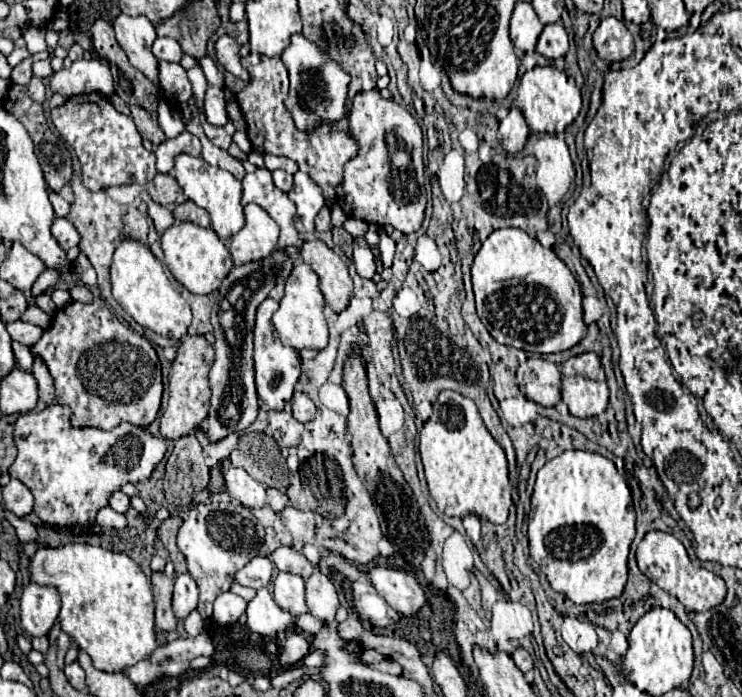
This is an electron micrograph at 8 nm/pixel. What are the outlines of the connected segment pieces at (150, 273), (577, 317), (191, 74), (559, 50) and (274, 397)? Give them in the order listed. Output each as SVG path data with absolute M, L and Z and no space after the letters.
M124 236L114 252L112 266L110 266L110 280L112 280L112 294L116 302L128 312L140 326L150 328L152 332L170 338L170 340L180 340L190 322L192 314L180 292L172 286L168 280L162 262L150 252L146 244L140 240L134 240L130 236Z
M520 228L494 230L472 264L476 310L488 332L506 346L550 354L576 346L586 336L580 284L568 266Z
M196 64L194 68L188 70L188 78L190 78L190 82L192 82L192 90L194 90L196 106L202 108L202 100L204 100L204 92L206 92L206 76L204 76L200 64Z
M552 22L552 24L546 24L540 38L538 38L538 44L536 44L536 52L540 52L542 56L546 58L560 58L568 52L568 34L562 26L562 22Z
M266 298L256 310L256 328L254 328L254 368L256 368L256 390L260 400L266 402L272 410L282 410L294 392L294 384L300 376L300 356L294 348L286 348L272 324L272 314L278 310L278 302Z

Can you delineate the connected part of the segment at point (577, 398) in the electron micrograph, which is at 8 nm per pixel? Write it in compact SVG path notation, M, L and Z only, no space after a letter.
M594 352L578 354L562 364L562 402L578 418L592 418L606 410L608 384Z

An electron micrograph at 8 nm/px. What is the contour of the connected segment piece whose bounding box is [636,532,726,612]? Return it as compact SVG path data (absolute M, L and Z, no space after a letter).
M648 532L642 538L642 542L638 544L636 560L638 560L640 572L644 572L644 576L648 576L652 582L656 582L670 596L676 596L684 604L686 612L706 612L706 610L722 604L722 600L726 596L724 580L706 568L696 568L690 562L684 544L672 534Z

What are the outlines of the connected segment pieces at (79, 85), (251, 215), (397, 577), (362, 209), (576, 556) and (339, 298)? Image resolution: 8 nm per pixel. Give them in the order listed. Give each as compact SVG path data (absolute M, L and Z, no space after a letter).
M77 60L70 68L54 72L50 77L50 90L62 94L64 98L100 92L110 96L114 92L114 82L110 68L100 60Z
M246 204L244 216L244 228L226 242L234 264L262 260L264 256L270 256L278 244L278 224L264 208L258 204Z
M372 568L370 580L378 594L402 616L414 616L424 604L426 596L414 574L388 568Z
M378 90L372 92L360 92L356 94L356 100L352 102L350 112L350 130L356 136L360 148L358 156L352 158L344 166L344 212L350 218L358 218L364 222L376 222L376 224L390 224L402 234L416 232L424 222L424 210L426 210L426 176L424 176L424 160L422 160L422 130L416 118L396 104L390 98L382 98Z
M568 450L548 460L540 470L532 492L532 510L528 514L530 556L546 574L556 592L566 594L574 604L604 602L620 596L628 578L628 550L636 534L634 506L626 480L616 472L612 460L582 450Z
M320 240L304 242L300 256L320 276L320 290L326 298L326 304L338 314L344 312L348 308L354 284L342 258Z

